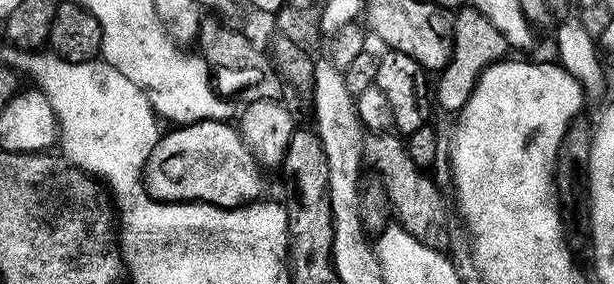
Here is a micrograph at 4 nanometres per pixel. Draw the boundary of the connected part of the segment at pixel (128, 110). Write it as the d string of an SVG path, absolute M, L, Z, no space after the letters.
M53 53L38 55L34 59L34 75L42 86L41 98L48 101L57 119L62 145L61 158L87 175L97 177L110 191L116 187L122 191L122 183L126 183L126 187L130 187L130 203L142 203L142 199L147 199L150 192L146 189L144 172L160 138L160 121L143 92L101 57L91 57L76 63L60 59Z

